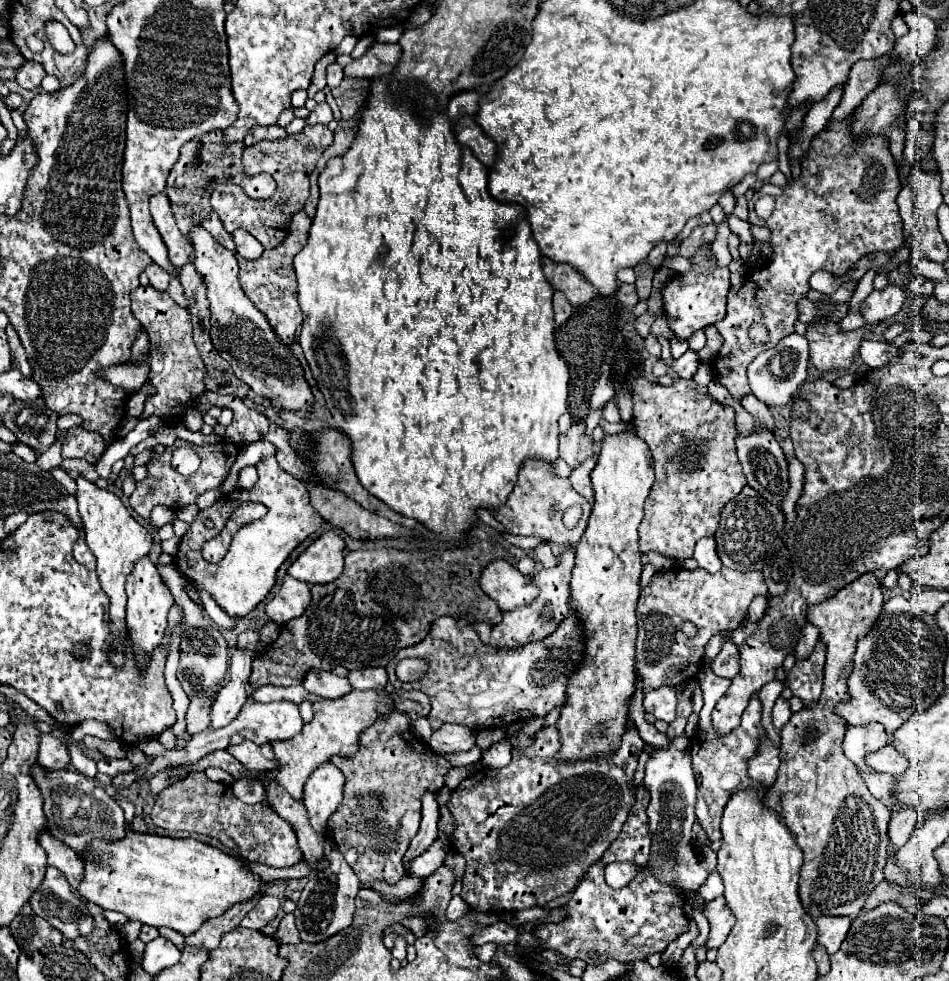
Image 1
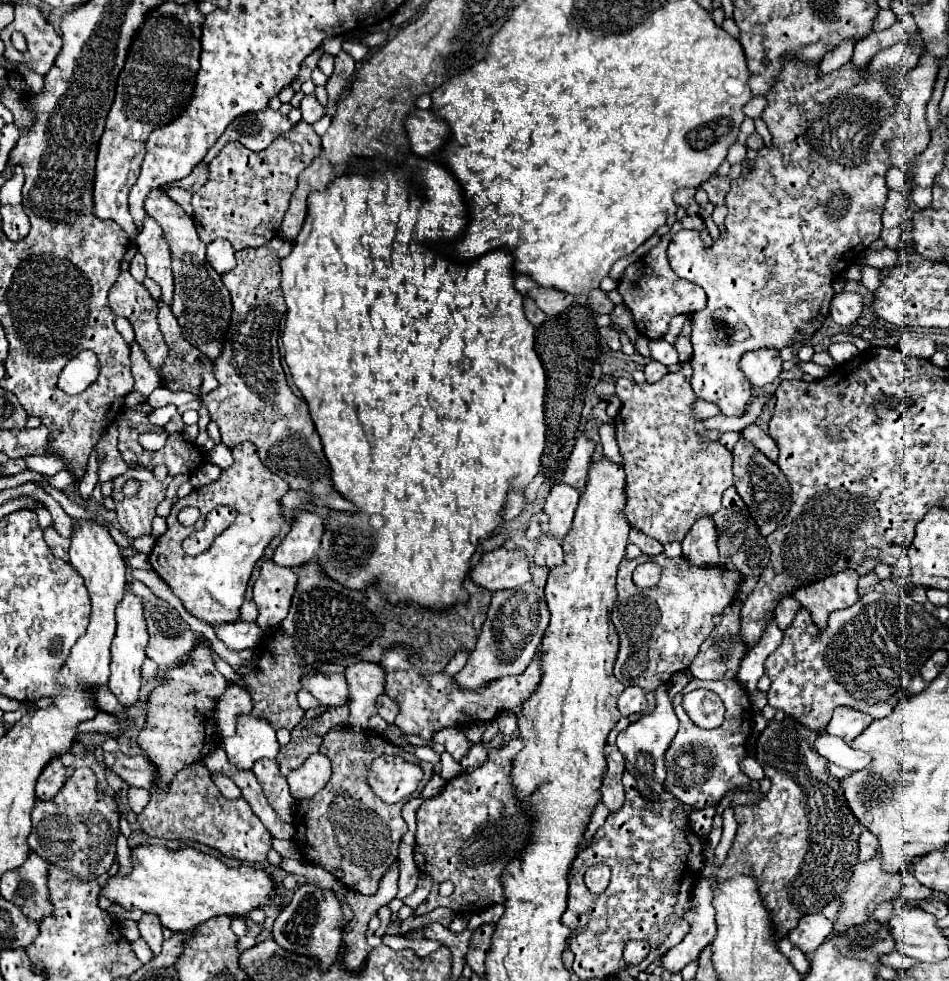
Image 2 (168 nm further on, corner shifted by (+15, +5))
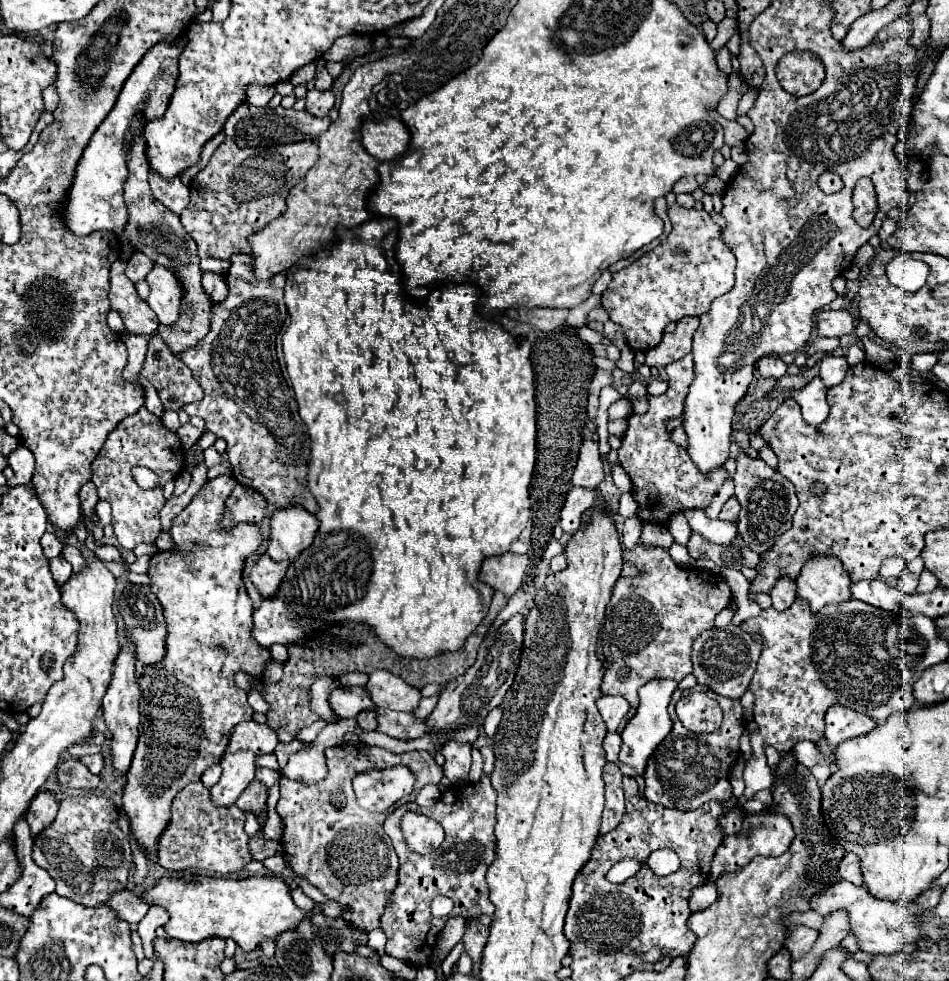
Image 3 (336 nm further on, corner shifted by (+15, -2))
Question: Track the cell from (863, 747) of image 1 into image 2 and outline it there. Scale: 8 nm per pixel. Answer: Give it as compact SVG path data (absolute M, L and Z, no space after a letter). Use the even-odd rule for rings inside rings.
M838 707L836 713L832 715L826 733L836 735L840 739L844 739L846 743L850 743L854 737L860 735L860 731L864 731L874 719L862 711L856 711L852 707Z

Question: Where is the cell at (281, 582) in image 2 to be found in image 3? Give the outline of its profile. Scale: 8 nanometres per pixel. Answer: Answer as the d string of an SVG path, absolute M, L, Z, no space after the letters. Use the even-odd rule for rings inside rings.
M264 554L252 568L252 584L258 588L262 598L274 598L280 590L282 578L286 576L288 562L272 562L268 554Z

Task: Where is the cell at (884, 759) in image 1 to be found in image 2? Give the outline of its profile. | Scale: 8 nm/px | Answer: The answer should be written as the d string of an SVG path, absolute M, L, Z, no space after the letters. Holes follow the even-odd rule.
M820 733L818 739L814 741L814 749L830 763L846 767L848 771L860 771L864 767L868 767L870 763L870 755L866 755L864 751L856 751L852 749L848 743L844 743L840 737L832 737L828 733Z

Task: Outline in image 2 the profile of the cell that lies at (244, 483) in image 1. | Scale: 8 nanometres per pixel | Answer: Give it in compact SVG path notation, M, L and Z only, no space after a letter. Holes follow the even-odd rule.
M222 443L220 445L214 445L214 449L210 449L206 455L208 455L208 463L218 465L220 469L228 469L234 463L232 451L228 447L224 447Z

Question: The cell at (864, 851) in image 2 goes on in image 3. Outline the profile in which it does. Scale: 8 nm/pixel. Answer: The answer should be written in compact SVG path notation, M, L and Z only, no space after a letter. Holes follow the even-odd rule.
M846 852L846 858L840 862L840 876L856 886L864 884L862 872L860 872L860 858L854 852Z

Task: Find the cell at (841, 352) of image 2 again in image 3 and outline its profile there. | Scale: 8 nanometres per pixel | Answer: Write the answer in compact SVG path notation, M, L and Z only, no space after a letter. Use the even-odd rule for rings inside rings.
M824 356L820 362L820 378L826 382L826 386L836 386L844 380L848 372L846 356Z

